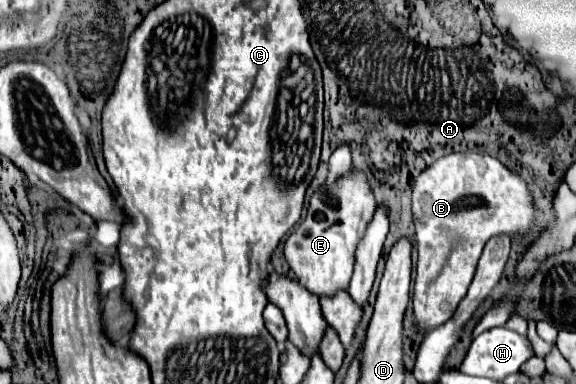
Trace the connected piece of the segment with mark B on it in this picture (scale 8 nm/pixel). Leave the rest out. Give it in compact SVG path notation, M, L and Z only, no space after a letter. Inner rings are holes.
M468 152L444 156L416 178L412 210L418 250L412 310L416 332L426 334L452 318L474 278L482 248L492 236L530 236L534 206L518 174L492 156ZM466 198L478 198L478 204L468 204Z

